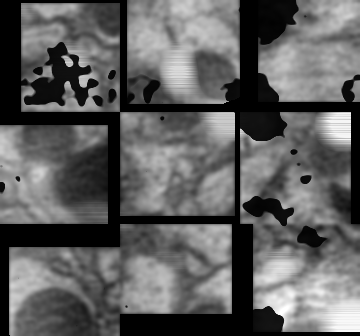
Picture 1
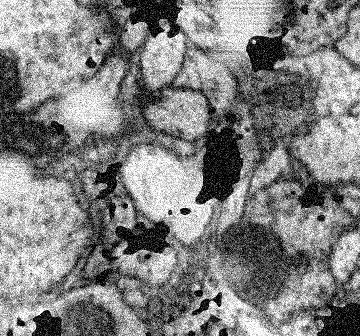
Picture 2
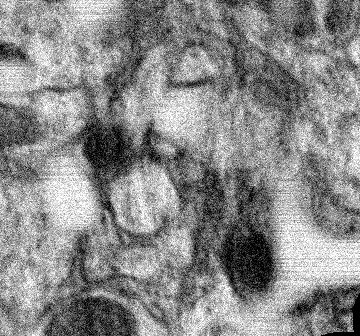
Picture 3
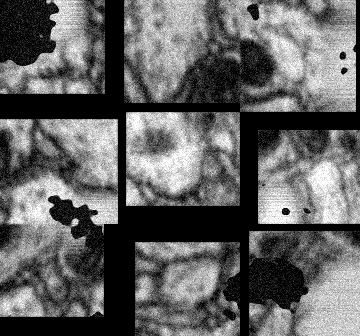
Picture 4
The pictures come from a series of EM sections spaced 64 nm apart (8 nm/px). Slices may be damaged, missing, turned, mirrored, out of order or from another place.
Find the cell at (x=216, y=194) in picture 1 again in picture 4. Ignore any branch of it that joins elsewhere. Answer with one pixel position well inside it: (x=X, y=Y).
(x=189, y=285)

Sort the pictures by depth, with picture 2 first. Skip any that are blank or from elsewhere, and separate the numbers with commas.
2, 3, 1, 4

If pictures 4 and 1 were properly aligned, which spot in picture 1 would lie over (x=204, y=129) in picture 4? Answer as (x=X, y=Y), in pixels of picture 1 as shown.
(x=302, y=25)

